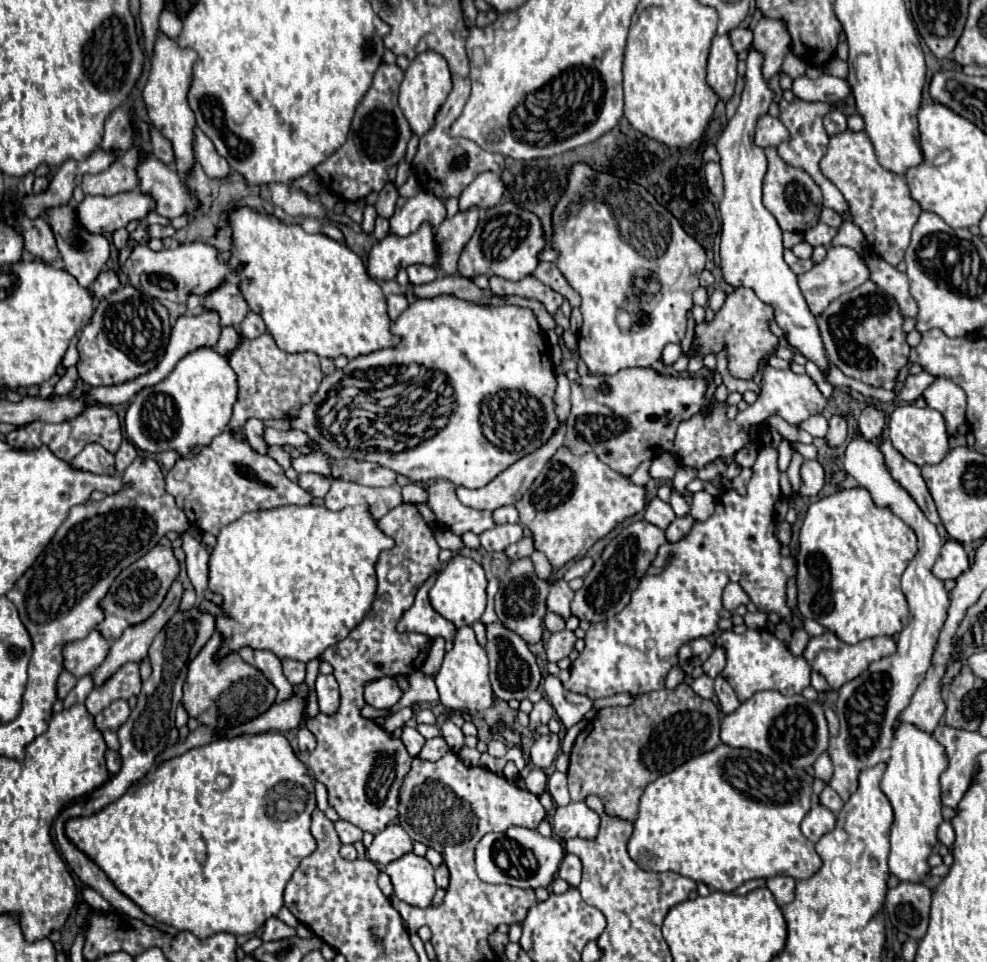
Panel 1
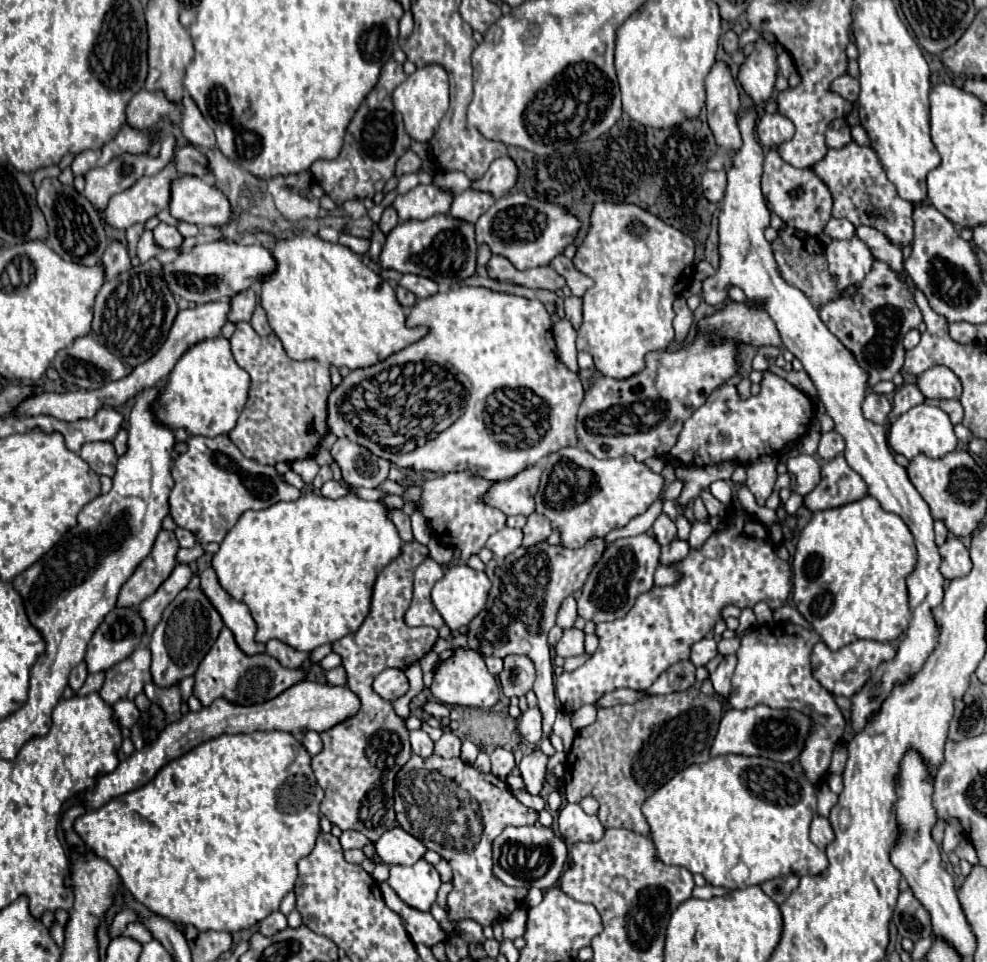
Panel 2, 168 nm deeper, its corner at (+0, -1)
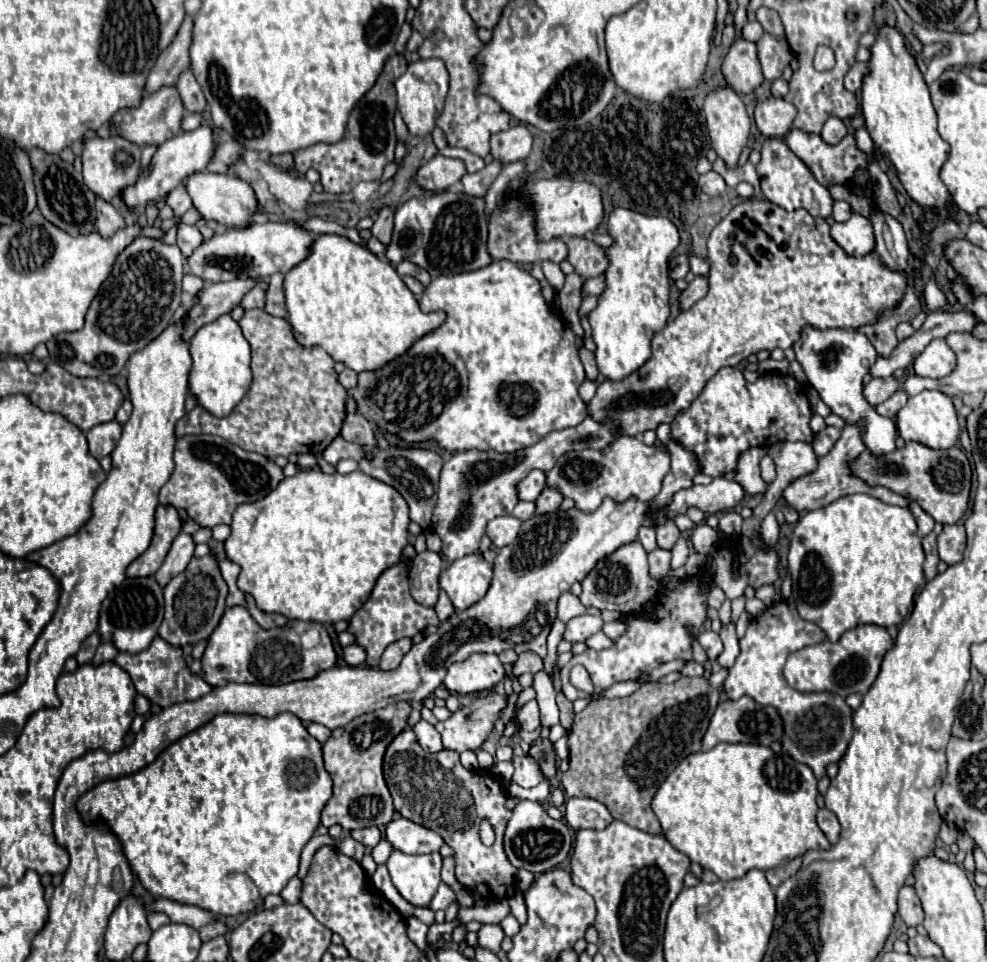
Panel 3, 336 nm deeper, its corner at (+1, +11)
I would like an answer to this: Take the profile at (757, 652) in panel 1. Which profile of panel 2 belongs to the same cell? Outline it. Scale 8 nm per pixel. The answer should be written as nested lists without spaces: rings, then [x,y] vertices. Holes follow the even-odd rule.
[[[758,626],[740,636],[740,648],[736,652],[738,664],[732,676],[730,706],[732,708],[750,708],[756,704],[766,704],[770,708],[794,708],[812,716],[814,728],[808,738],[804,752],[800,754],[800,764],[806,772],[806,778],[812,784],[818,784],[824,772],[830,766],[830,756],[834,744],[842,738],[846,720],[838,710],[832,694],[820,686],[812,676],[810,652],[812,646],[820,640],[814,630],[800,626]]]

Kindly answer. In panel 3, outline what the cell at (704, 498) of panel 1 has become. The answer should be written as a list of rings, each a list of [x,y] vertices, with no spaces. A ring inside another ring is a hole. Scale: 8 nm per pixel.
[[[699,524],[699,526],[693,528],[691,540],[693,540],[695,552],[709,554],[717,546],[717,532],[711,526],[707,526],[707,524]]]

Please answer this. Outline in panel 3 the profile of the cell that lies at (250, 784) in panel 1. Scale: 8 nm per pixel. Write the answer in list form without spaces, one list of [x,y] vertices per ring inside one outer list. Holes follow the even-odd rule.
[[[227,712],[227,714],[217,714],[211,722],[203,724],[201,728],[197,728],[197,730],[189,732],[187,736],[179,738],[177,742],[173,742],[169,748],[165,748],[161,752],[161,756],[157,756],[157,760],[153,764],[145,766],[143,770],[139,770],[131,776],[105,780],[105,782],[97,784],[95,788],[91,788],[89,792],[85,792],[79,798],[77,808],[79,808],[81,818],[87,824],[95,822],[97,818],[103,818],[109,824],[109,828],[121,840],[125,856],[127,856],[135,876],[141,880],[141,884],[151,894],[161,896],[161,898],[169,898],[169,900],[175,900],[181,904],[193,904],[199,908],[207,908],[219,916],[237,916],[243,912],[253,912],[259,906],[263,906],[263,900],[265,900],[263,896],[279,894],[285,888],[285,884],[297,874],[301,850],[311,840],[313,832],[317,830],[317,826],[321,822],[321,810],[325,808],[329,798],[331,798],[331,776],[323,768],[321,746],[313,736],[309,742],[309,732],[295,714],[283,712],[275,718],[263,718],[257,714],[229,714]]]

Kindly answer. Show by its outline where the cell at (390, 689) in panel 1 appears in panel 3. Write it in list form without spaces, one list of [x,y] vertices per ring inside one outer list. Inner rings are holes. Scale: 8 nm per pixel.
[[[401,638],[401,640],[395,640],[393,644],[389,644],[389,648],[385,648],[385,652],[381,656],[379,668],[381,670],[393,670],[393,668],[397,668],[399,662],[403,660],[403,656],[409,652],[411,646],[413,646],[411,638]]]

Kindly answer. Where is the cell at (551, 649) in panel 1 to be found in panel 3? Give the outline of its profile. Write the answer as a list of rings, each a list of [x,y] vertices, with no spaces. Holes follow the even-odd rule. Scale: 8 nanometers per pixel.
[[[583,614],[577,616],[573,620],[567,622],[567,630],[565,630],[565,640],[567,642],[585,642],[589,636],[593,636],[595,632],[599,632],[603,628],[603,618],[601,616],[591,616],[591,614]]]

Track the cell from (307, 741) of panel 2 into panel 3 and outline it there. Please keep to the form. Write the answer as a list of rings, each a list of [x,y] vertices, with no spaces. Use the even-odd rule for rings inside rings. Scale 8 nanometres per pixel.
[[[315,722],[307,724],[307,730],[309,730],[309,734],[311,734],[313,738],[317,738],[321,744],[331,736],[331,730],[329,730],[329,728],[325,728],[325,726],[321,726],[321,724],[315,724]]]

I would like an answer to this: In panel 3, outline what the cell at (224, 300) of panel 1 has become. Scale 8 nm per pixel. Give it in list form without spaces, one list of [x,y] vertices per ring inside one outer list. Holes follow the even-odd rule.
[[[259,280],[257,286],[243,298],[241,306],[245,310],[253,310],[253,308],[265,308],[265,288],[267,288],[267,282]]]

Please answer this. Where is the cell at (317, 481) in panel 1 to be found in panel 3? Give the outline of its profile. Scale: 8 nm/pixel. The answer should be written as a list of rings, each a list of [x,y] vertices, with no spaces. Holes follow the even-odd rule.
[[[337,436],[327,450],[323,452],[325,460],[331,464],[337,464],[341,458],[353,458],[359,464],[359,470],[397,488],[401,492],[401,496],[407,500],[409,508],[411,508],[411,520],[417,522],[423,530],[427,530],[431,526],[431,514],[433,508],[437,504],[437,484],[439,484],[439,472],[443,466],[443,458],[435,452],[435,450],[423,450],[423,448],[385,448],[381,450],[379,446],[373,448],[373,458],[365,456],[365,450],[361,448],[361,444],[353,444],[343,440],[341,436]]]

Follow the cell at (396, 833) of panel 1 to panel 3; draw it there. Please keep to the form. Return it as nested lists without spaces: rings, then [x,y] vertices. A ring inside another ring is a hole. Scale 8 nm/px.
[[[407,818],[391,820],[387,824],[385,838],[393,844],[393,848],[405,854],[431,854],[439,852],[439,848],[445,844],[445,840],[437,832]]]

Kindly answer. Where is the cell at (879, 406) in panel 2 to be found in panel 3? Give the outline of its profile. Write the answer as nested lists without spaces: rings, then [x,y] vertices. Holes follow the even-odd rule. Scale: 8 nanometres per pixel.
[[[889,376],[889,378],[873,378],[865,390],[863,390],[863,396],[869,404],[877,406],[881,402],[885,402],[891,394],[895,394],[899,390],[899,380],[895,376]]]

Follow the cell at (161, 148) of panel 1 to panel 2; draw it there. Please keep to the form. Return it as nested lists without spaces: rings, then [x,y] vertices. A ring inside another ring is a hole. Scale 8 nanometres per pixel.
[[[192,144],[180,146],[174,152],[172,162],[182,174],[192,174],[192,176],[204,176],[206,174],[206,156],[194,148]]]

